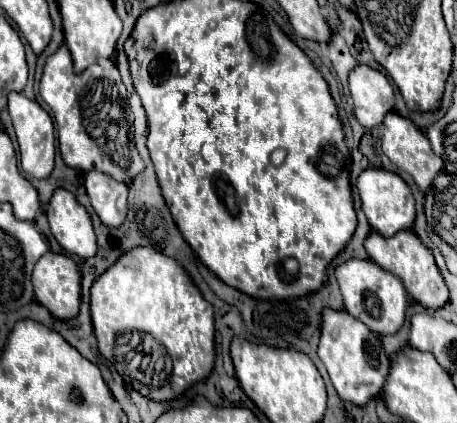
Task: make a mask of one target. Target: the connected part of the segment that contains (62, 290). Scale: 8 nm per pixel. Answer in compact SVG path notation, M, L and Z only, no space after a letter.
M48 251L32 273L34 295L56 319L74 319L80 307L80 271L72 257Z

